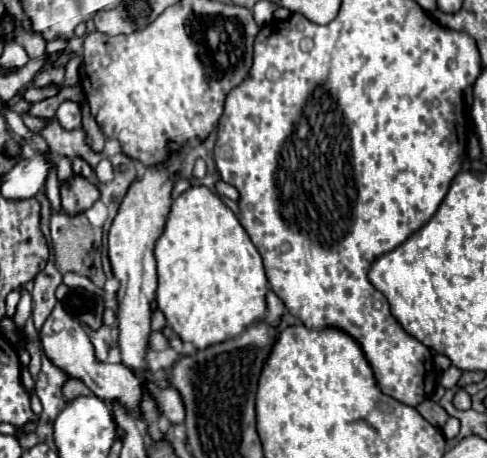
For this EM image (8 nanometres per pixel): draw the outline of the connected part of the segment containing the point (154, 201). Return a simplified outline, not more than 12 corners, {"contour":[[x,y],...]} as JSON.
{"contour":[[170,162],[146,168],[108,232],[122,362],[146,370],[154,242]]}

